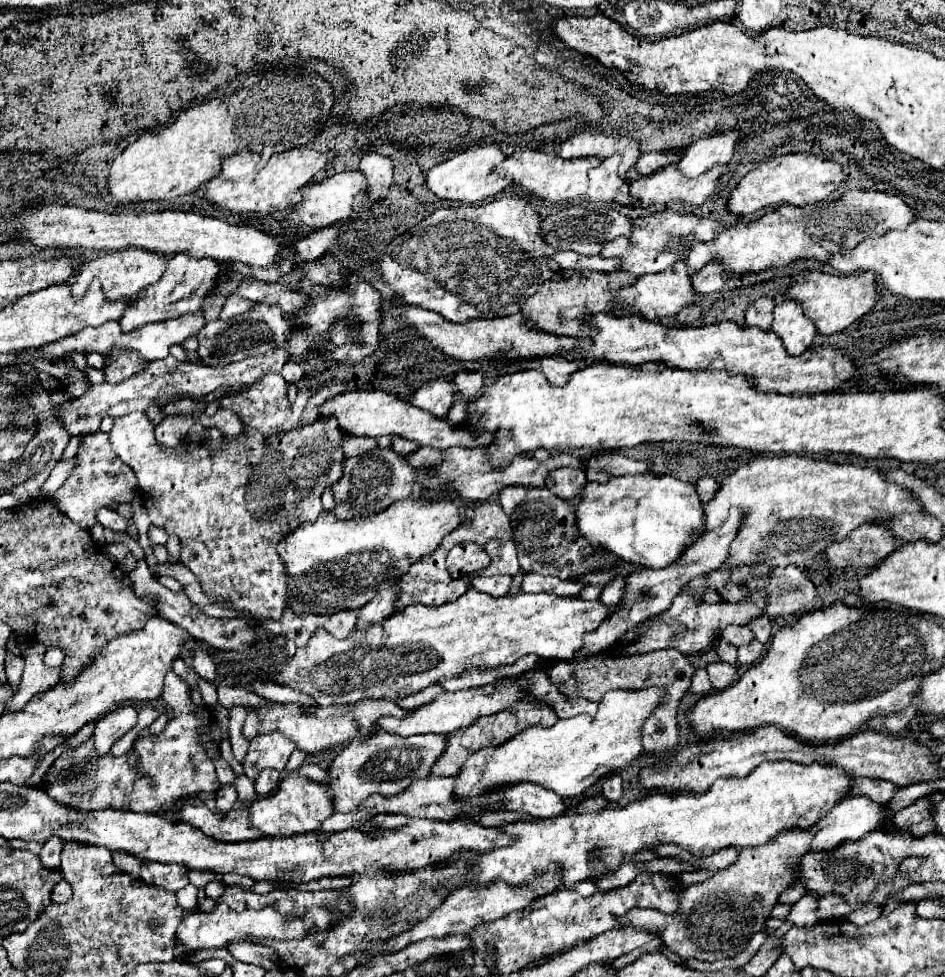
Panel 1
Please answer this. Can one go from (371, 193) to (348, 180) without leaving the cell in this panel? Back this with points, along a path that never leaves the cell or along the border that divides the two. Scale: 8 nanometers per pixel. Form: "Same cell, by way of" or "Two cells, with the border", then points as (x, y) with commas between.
Two cells, with the border (347, 223), (352, 216), (354, 198), (368, 187), (365, 174), (358, 170)

